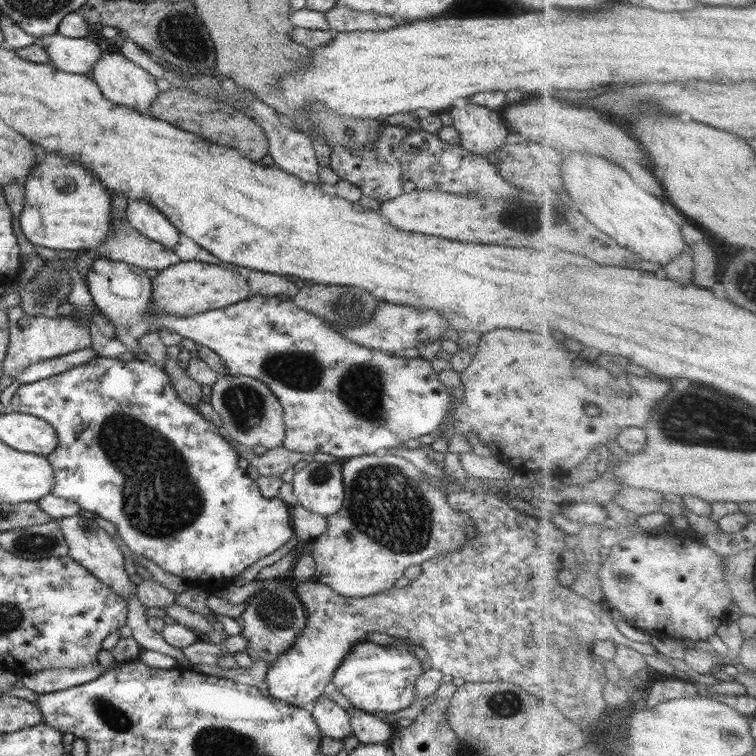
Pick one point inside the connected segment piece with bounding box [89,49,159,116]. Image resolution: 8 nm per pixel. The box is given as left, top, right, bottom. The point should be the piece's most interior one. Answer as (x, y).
(123, 82)

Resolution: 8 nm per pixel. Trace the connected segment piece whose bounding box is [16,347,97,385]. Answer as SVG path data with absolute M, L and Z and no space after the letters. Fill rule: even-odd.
M92 347L86 348L86 350L80 350L79 352L72 352L72 354L66 354L62 357L52 358L31 364L19 373L16 380L21 385L30 384L33 382L41 381L45 378L50 378L56 374L62 374L75 366L92 362L97 356L94 354Z

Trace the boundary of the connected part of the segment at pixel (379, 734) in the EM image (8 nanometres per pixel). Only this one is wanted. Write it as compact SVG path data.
M352 707L348 709L352 720L351 730L353 736L358 738L362 744L390 744L394 731L394 725L384 721L372 713L364 712L362 709Z

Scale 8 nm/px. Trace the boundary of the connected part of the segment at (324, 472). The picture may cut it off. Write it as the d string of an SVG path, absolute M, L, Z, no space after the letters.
M311 460L295 472L293 492L298 502L310 512L328 516L342 508L344 500L341 467Z

